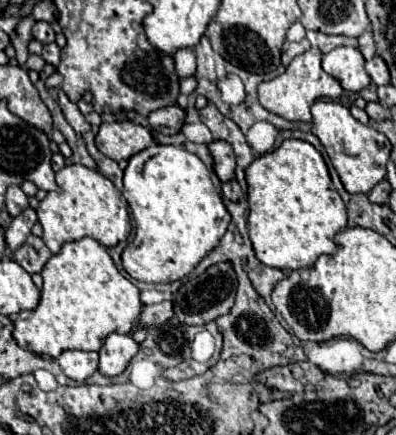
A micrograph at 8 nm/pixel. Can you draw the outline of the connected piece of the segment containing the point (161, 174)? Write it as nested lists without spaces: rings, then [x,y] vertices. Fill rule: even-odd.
[[[153,144],[129,158],[123,194],[135,220],[135,240],[123,250],[125,272],[141,282],[159,284],[189,276],[219,244],[231,216],[211,182],[207,166],[179,146]],[[145,156],[151,156],[145,162]]]

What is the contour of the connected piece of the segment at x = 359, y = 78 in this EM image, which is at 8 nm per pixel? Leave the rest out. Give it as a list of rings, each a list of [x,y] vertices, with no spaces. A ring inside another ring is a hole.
[[[341,46],[323,54],[321,68],[329,76],[339,80],[343,90],[359,92],[371,84],[371,78],[367,78],[367,72],[365,72],[365,60],[357,48]]]

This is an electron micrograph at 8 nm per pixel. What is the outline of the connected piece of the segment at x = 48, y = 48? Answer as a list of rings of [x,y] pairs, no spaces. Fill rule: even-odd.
[[[53,42],[53,44],[45,44],[43,46],[43,60],[47,62],[47,64],[53,64],[53,66],[57,66],[59,64],[59,46]]]

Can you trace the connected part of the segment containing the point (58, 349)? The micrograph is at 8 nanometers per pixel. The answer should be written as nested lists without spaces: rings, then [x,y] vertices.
[[[81,238],[75,242],[67,242],[59,254],[53,254],[49,262],[45,264],[43,272],[43,288],[41,288],[41,300],[37,310],[19,312],[15,320],[15,340],[25,350],[33,350],[35,354],[45,354],[51,358],[57,358],[63,350],[99,350],[103,344],[103,338],[107,334],[129,334],[135,330],[135,322],[139,320],[139,314],[143,310],[143,304],[139,300],[139,290],[115,268],[109,252],[105,246],[101,246],[93,238]]]

